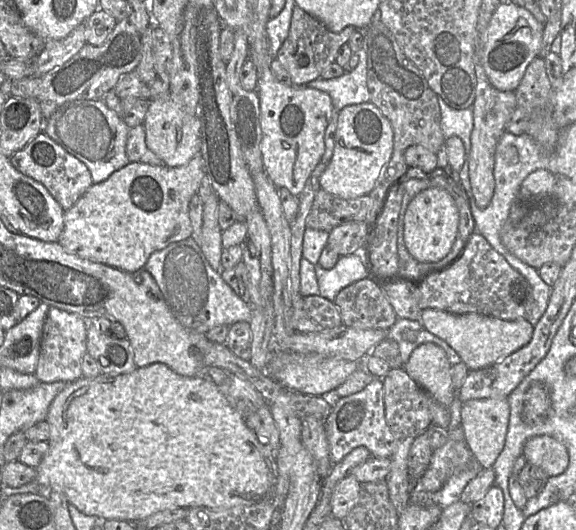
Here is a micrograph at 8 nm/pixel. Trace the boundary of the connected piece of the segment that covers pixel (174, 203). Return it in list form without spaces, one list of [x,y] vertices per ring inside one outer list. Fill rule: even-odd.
[[[201,154],[195,155],[180,167],[130,162],[112,173],[105,181],[93,183],[70,209],[65,210],[64,228],[57,242],[66,251],[82,259],[102,263],[124,272],[137,272],[144,268],[154,252],[191,237],[189,201],[196,194],[205,175],[206,164]]]

